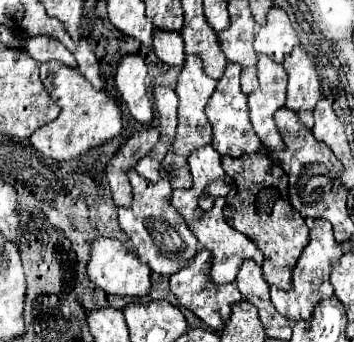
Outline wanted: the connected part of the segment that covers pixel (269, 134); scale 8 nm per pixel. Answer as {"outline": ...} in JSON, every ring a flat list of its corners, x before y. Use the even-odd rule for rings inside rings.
{"outline":[[266,55,258,57,260,85,248,95,250,121,256,135,268,149,282,149,282,137,274,125,274,111,284,107,286,101,286,71,280,63]]}

